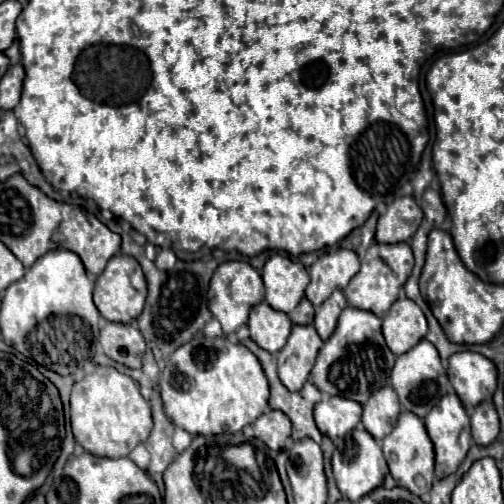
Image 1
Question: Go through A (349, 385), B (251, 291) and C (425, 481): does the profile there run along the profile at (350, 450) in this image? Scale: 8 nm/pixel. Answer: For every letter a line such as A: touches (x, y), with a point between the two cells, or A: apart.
A: apart
B: apart
C: touches (384, 457)

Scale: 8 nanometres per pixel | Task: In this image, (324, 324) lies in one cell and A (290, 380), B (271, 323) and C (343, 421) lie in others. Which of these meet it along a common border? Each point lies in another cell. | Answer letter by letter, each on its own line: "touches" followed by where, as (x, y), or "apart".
A: touches (317, 332)
B: apart
C: apart

